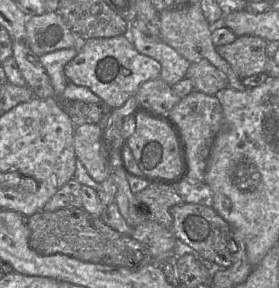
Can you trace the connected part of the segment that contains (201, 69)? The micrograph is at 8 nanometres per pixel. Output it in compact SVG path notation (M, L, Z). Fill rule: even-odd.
M207 60L191 63L185 77L191 80L194 91L207 95L216 95L228 87L225 75Z

